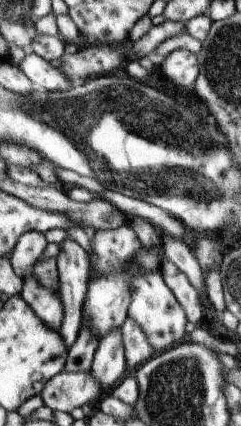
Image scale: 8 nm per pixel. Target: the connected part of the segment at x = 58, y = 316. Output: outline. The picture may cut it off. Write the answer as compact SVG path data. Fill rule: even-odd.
M32 273L23 277L23 283L23 291L19 296L48 329L59 332L64 319L64 310L58 291L39 286Z

